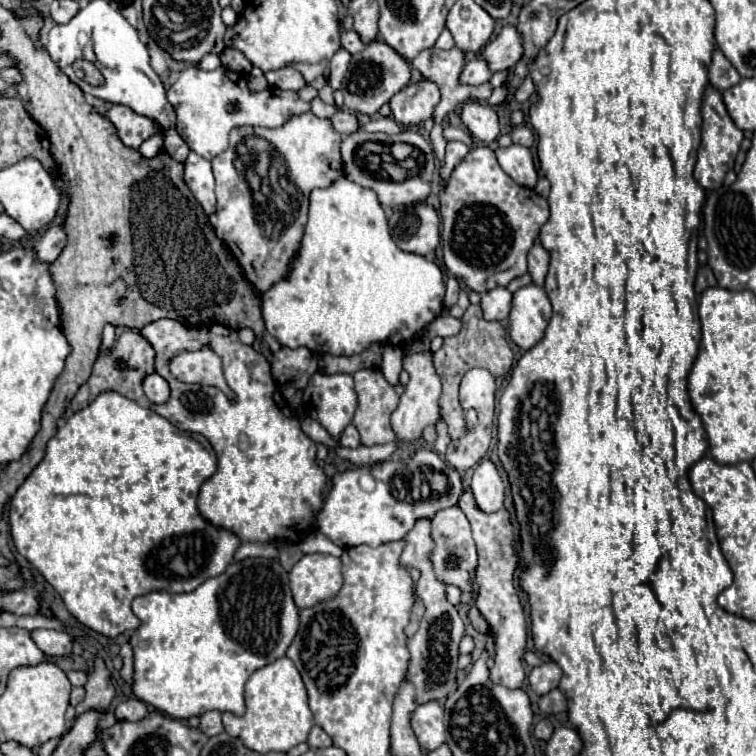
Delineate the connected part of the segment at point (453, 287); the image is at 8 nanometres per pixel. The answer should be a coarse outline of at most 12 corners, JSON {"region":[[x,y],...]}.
{"region":[[454,276],[446,282],[446,308],[458,300],[460,290]]}

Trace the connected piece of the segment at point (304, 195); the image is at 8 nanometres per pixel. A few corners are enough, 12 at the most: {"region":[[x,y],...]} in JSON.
{"region":[[306,112],[232,130],[216,236],[258,292],[288,274],[342,136]]}

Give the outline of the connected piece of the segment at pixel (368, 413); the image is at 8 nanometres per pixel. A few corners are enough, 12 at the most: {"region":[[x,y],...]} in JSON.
{"region":[[378,368],[352,374],[352,424],[364,446],[396,440],[390,414],[402,386]]}

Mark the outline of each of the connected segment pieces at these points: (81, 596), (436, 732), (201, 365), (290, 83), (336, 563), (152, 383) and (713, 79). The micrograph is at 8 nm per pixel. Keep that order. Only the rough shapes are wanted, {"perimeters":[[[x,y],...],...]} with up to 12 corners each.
{"perimeters":[[[102,392],[10,500],[86,628],[138,630],[240,540],[200,434]],[[416,708],[412,730],[426,750],[446,742],[444,708]],[[184,350],[170,360],[180,382],[228,390],[214,350]],[[292,66],[270,70],[268,84],[282,90],[306,86],[300,72]],[[306,554],[290,570],[298,610],[334,598],[342,562]],[[158,374],[146,376],[146,398],[164,404],[170,396],[168,382]],[[714,48],[708,80],[720,92],[742,76],[718,48]]]}

